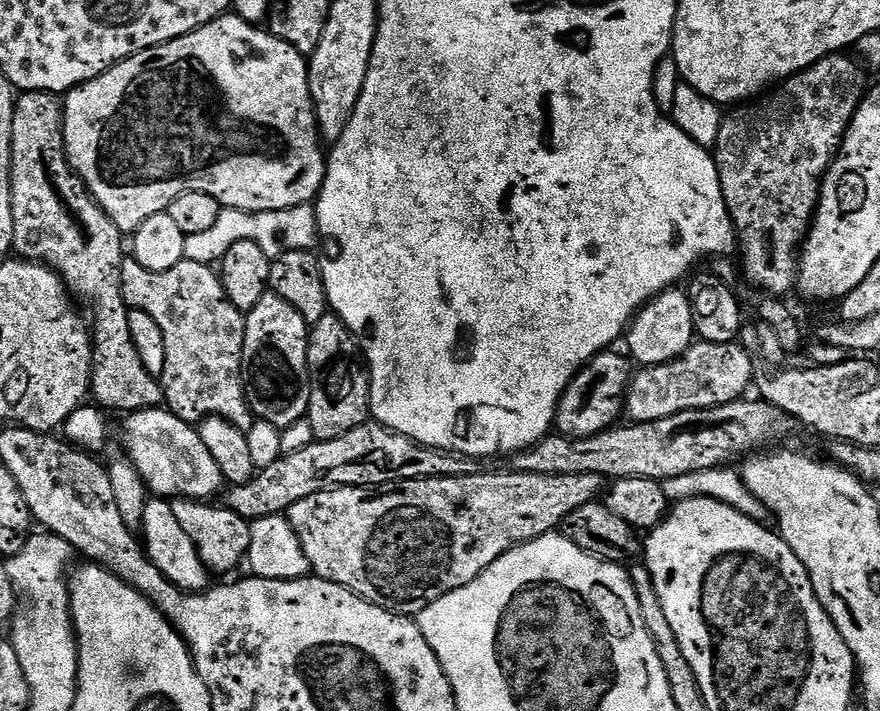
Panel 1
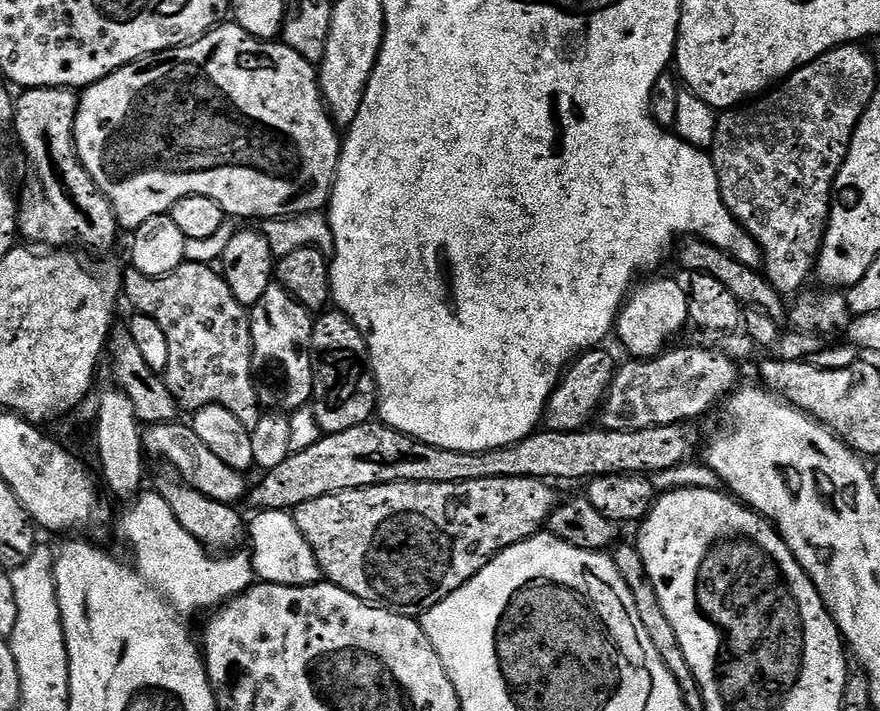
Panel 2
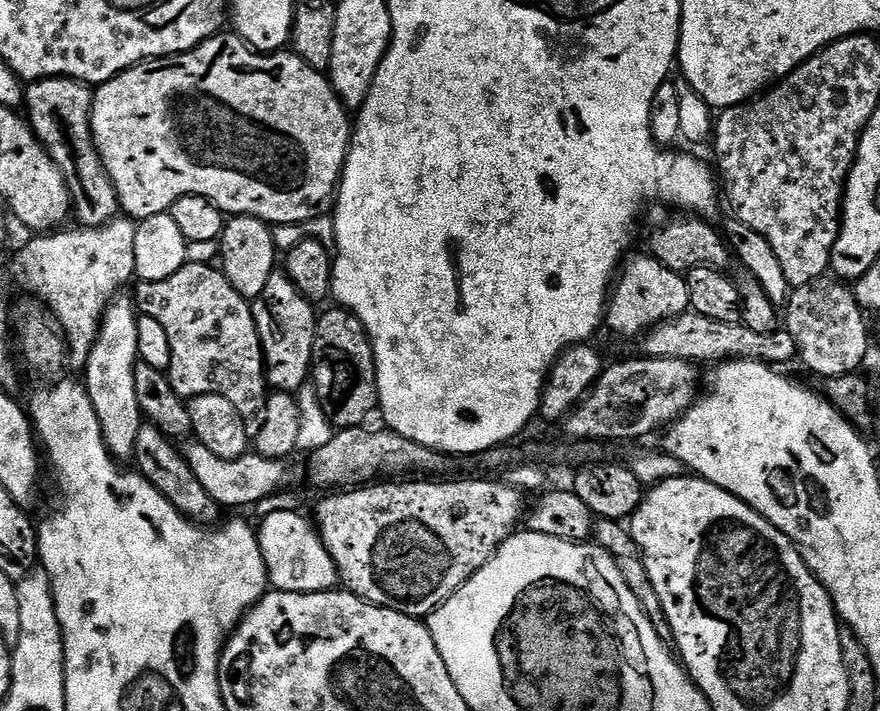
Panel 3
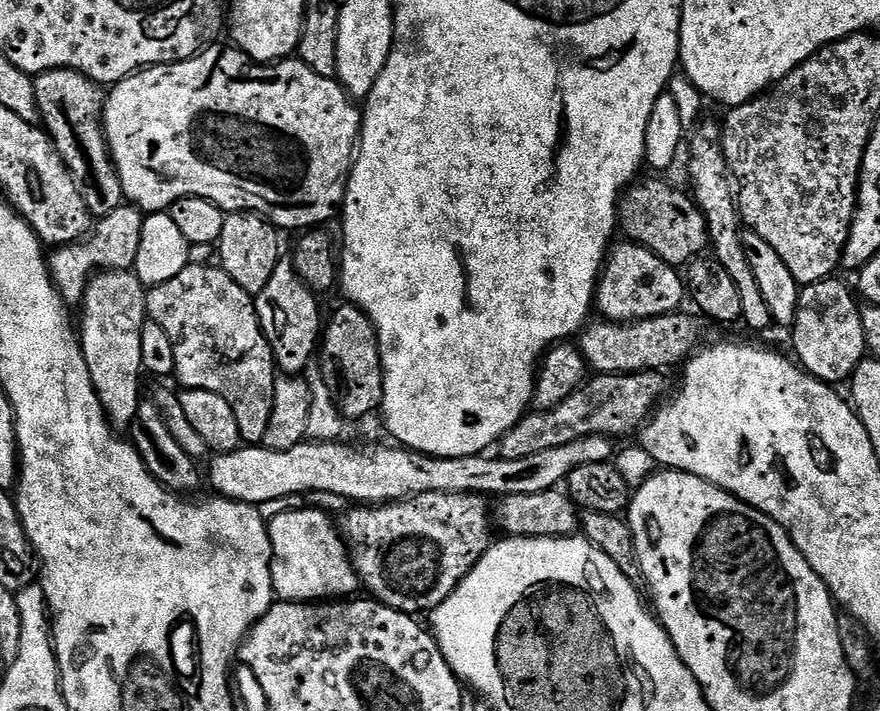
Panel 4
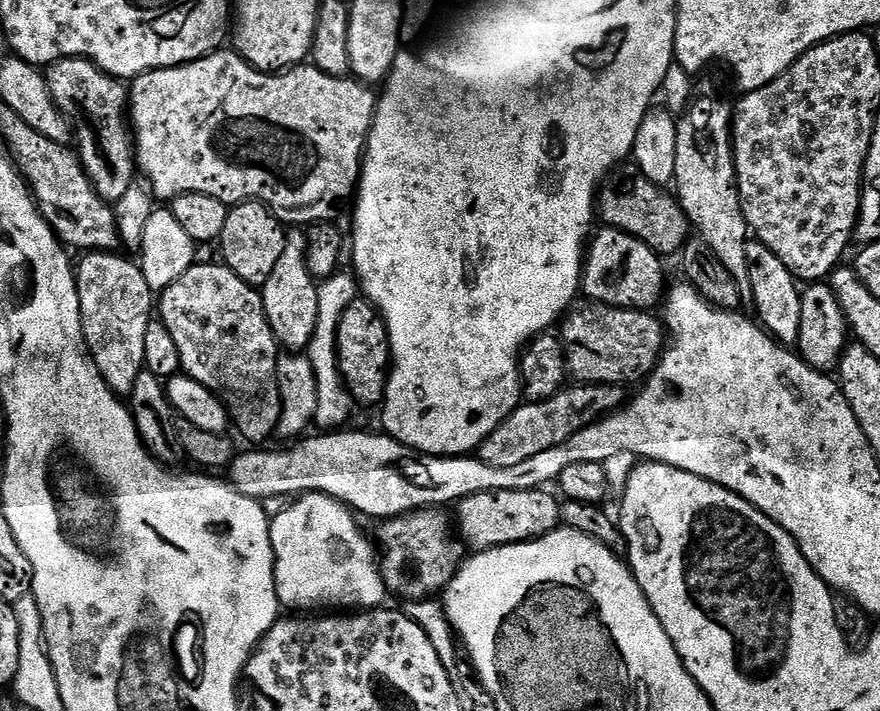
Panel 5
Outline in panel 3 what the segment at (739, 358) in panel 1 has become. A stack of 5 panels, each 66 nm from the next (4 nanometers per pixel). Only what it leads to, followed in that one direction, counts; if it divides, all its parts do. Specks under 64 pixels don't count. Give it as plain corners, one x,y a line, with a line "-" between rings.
647,355
641,359
620,360
605,367
591,390
562,421
569,441
640,440
675,424
696,403
702,376
700,380
695,363

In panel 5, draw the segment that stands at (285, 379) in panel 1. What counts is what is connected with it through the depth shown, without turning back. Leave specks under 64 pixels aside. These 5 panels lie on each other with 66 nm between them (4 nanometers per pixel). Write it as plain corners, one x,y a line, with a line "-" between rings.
300,230
289,231
284,237
282,255
262,289
264,313
270,322
270,330
276,336
277,345
292,354
307,349
318,322
318,281
306,266
307,249
307,235

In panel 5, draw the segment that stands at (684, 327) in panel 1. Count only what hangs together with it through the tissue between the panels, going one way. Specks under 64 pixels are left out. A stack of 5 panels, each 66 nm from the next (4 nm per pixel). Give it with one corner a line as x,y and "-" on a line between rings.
611,226
601,227
591,237
586,248
582,277
583,295
589,301
604,303
606,306
655,309
666,296
663,262
665,261
662,256
646,242
640,241
620,229

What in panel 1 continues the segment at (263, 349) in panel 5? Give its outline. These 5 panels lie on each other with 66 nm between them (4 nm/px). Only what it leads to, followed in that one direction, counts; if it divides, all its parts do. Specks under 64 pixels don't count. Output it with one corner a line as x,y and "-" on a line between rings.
128,258
122,266
120,277
122,298
129,309
150,314
150,318
154,318
162,329
162,338
166,338
166,366
158,379
168,411
193,426
210,416
221,416
223,420
238,426
238,430
247,432
254,423
254,417
248,409
244,380
240,376
246,316
234,306
234,302
230,302
217,269
202,262
182,259
178,266
170,266
170,270
155,272
146,270
146,266
139,264
135,258

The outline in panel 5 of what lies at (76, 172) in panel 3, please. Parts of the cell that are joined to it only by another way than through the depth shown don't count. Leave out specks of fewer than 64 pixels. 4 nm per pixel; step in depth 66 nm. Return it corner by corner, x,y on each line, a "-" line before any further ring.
83,58
56,60
47,65
46,83
52,105
70,122
71,135
76,135
74,148
89,182
106,204
119,204
122,194
134,186
134,144
125,120
129,89

